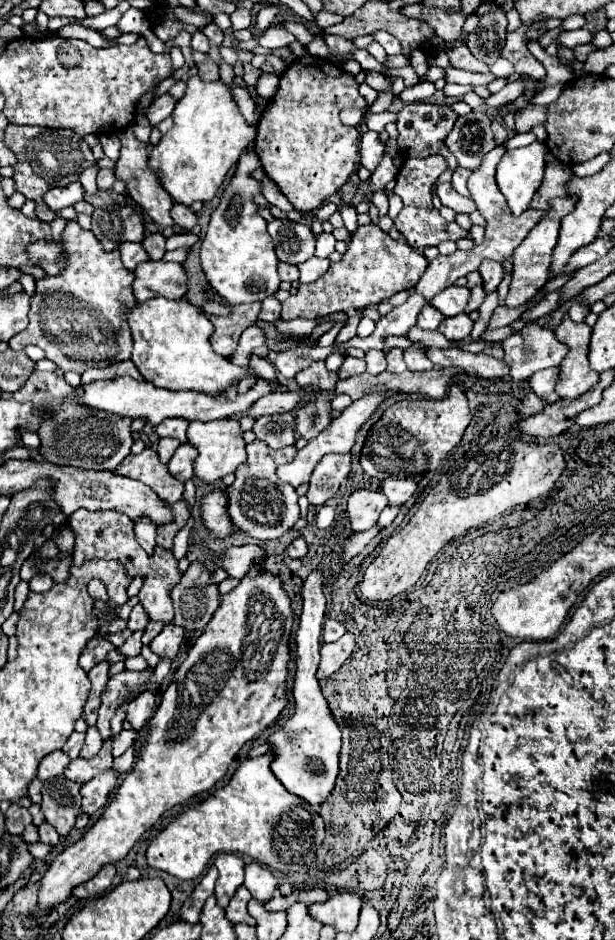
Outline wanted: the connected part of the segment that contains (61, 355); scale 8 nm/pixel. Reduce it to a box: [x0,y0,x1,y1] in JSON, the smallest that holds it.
[9,220,137,374]

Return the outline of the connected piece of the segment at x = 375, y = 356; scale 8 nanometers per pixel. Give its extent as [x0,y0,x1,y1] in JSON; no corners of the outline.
[365,350,387,374]

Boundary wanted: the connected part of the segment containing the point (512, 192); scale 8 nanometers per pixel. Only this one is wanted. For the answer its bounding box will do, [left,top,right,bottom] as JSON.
[495,142,545,216]

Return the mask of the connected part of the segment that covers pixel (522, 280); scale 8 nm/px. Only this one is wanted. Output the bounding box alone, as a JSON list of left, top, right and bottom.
[505,194,577,308]

